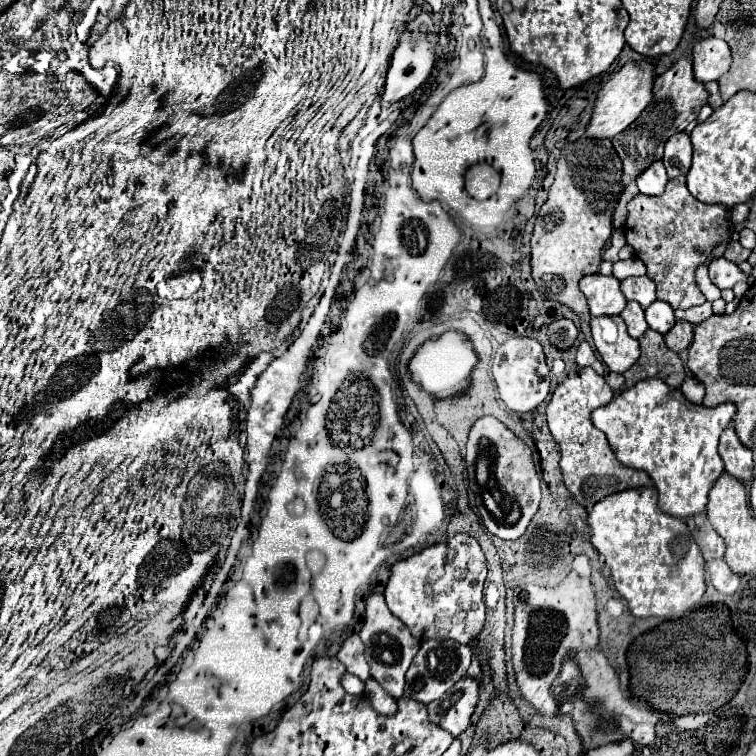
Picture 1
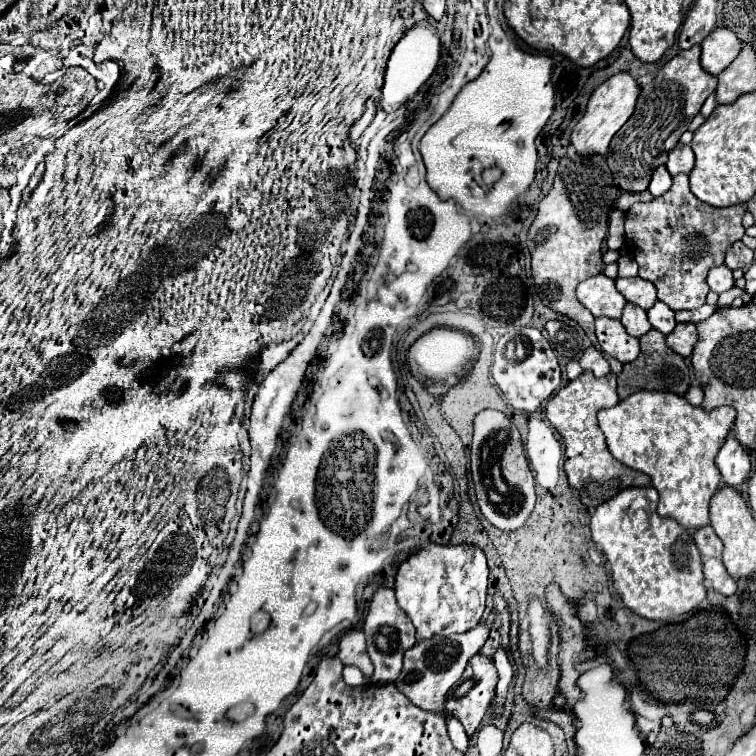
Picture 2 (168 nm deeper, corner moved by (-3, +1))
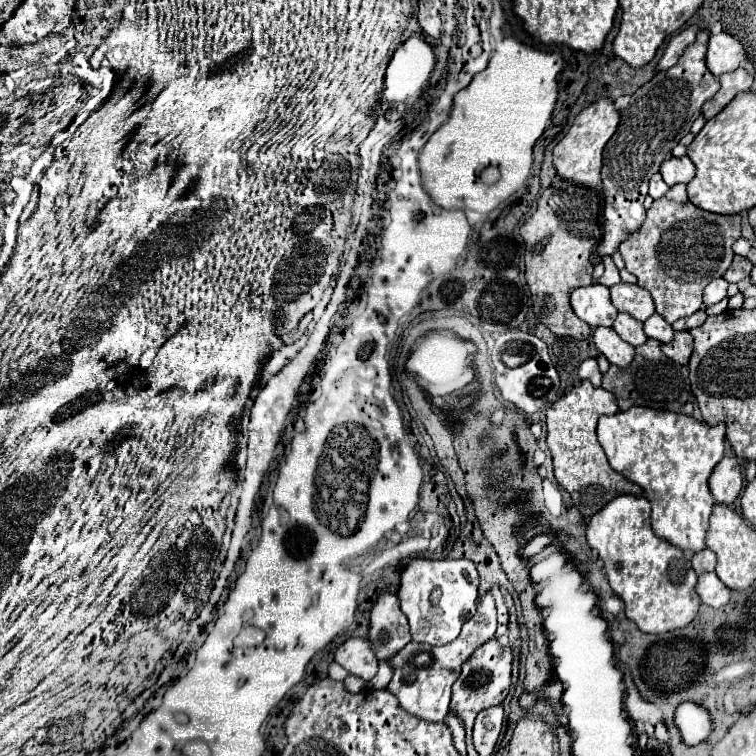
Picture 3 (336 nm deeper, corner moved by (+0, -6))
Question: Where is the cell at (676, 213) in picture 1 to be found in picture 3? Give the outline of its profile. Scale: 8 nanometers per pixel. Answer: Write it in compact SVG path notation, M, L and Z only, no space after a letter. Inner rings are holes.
M679 183L665 197L653 201L641 229L629 233L619 251L625 259L625 269L637 277L637 285L651 293L655 311L667 323L673 323L701 309L701 291L729 269L735 255L731 245L739 237L741 215L713 215L695 207L687 197L685 185ZM663 249L667 251L665 261L661 261Z

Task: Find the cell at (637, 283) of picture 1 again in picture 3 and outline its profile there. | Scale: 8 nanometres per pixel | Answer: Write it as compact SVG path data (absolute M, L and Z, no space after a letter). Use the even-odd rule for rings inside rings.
M617 283L611 287L611 301L617 311L625 311L637 321L645 321L655 313L651 293L647 293L639 285L631 283Z

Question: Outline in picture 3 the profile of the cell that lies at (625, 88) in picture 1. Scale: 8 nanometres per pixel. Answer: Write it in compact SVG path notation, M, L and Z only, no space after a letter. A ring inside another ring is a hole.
M601 97L597 101L593 101L591 105L587 105L577 117L573 127L569 129L569 133L555 145L553 149L553 163L557 173L563 179L575 181L579 185L587 185L587 187L597 187L601 183L599 171L601 171L601 161L603 161L603 147L607 145L607 141L611 139L611 135L615 133L617 125L619 125L619 111L615 109L613 99L609 97Z

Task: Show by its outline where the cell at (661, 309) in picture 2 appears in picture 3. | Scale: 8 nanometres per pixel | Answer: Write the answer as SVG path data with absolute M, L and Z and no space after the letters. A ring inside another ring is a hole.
M653 313L643 325L645 325L647 337L651 337L651 339L657 339L657 341L661 341L661 343L669 343L669 341L673 339L673 329L671 329L671 325L669 325L659 313Z

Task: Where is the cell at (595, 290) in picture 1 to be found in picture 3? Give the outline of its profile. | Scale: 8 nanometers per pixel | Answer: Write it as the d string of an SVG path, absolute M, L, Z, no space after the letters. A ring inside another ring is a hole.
M601 283L575 289L571 293L571 307L577 317L581 317L591 327L611 327L617 317L617 309L611 303L609 289Z

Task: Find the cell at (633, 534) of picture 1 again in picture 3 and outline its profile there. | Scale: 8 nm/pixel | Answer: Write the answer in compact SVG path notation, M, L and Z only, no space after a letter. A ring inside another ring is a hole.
M621 495L609 501L609 505L601 509L601 513L591 517L587 525L587 543L591 549L599 551L599 557L603 559L603 567L607 571L609 585L623 599L627 617L635 621L635 625L643 633L665 633L665 631L673 631L689 625L699 611L701 599L697 597L697 591L695 591L697 573L691 569L685 553L679 547L671 545L669 541L657 537L651 529L649 517L651 517L651 503L645 497Z

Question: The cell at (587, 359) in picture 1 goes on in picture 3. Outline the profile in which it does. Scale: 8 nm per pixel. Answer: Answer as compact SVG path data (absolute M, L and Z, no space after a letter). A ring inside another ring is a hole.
M589 357L589 359L585 359L585 361L581 363L581 367L579 367L579 377L581 377L581 379L589 379L595 387L601 387L603 375L601 375L601 371L599 371L599 365L597 365L597 359L595 359L595 357Z

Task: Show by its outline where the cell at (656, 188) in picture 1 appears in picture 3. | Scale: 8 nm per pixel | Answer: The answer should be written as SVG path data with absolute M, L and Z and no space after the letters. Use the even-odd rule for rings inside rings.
M661 173L653 175L651 181L649 181L649 195L651 195L653 199L659 199L659 197L663 197L667 191L669 191L669 185L663 181Z

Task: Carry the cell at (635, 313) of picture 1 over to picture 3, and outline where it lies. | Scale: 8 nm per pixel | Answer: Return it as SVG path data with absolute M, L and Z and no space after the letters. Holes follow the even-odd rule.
M619 313L615 323L613 323L613 329L617 331L617 335L631 343L633 347L639 347L647 341L647 335L643 331L643 323L639 323L637 319L633 319L629 313Z

